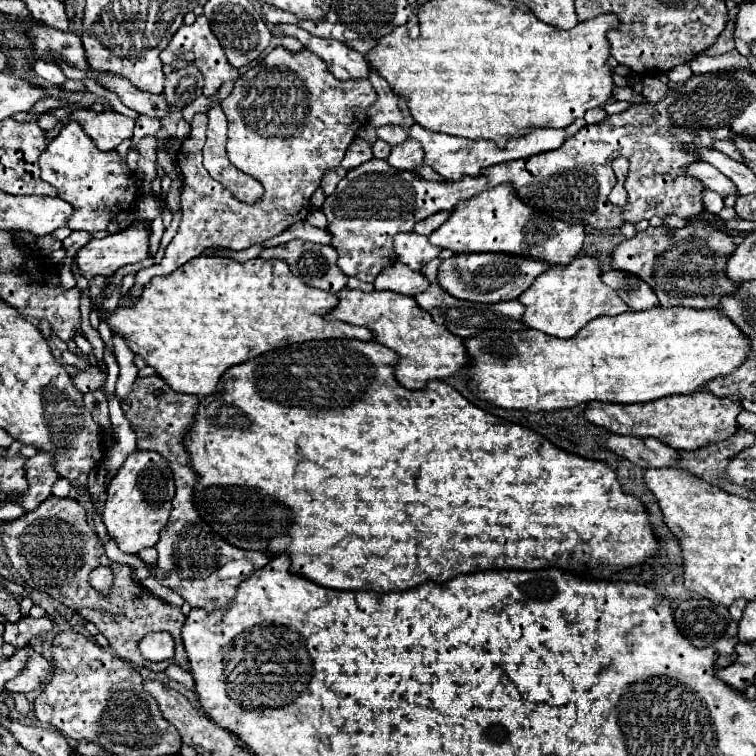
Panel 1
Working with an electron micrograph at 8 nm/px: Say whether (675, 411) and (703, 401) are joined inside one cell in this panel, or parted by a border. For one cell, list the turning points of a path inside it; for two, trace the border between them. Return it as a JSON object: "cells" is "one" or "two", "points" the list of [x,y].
{"cells":"one","points":[[689,410]]}

